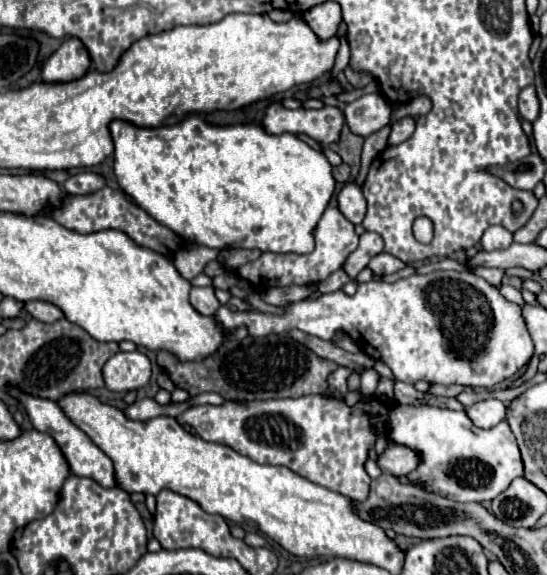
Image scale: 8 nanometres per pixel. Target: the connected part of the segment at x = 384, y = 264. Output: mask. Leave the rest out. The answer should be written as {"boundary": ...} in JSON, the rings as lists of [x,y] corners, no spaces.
{"boundary":[[[382,252],[382,254],[378,254],[378,256],[374,256],[374,258],[370,260],[368,268],[370,268],[374,274],[378,274],[378,276],[380,276],[380,274],[394,274],[394,272],[398,272],[398,270],[404,268],[404,262],[400,262],[398,258]]]}

